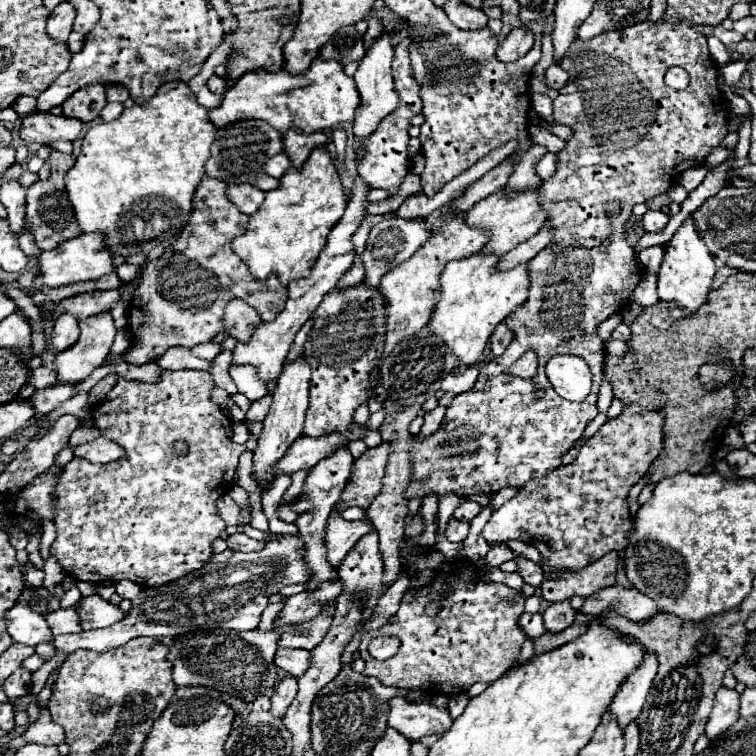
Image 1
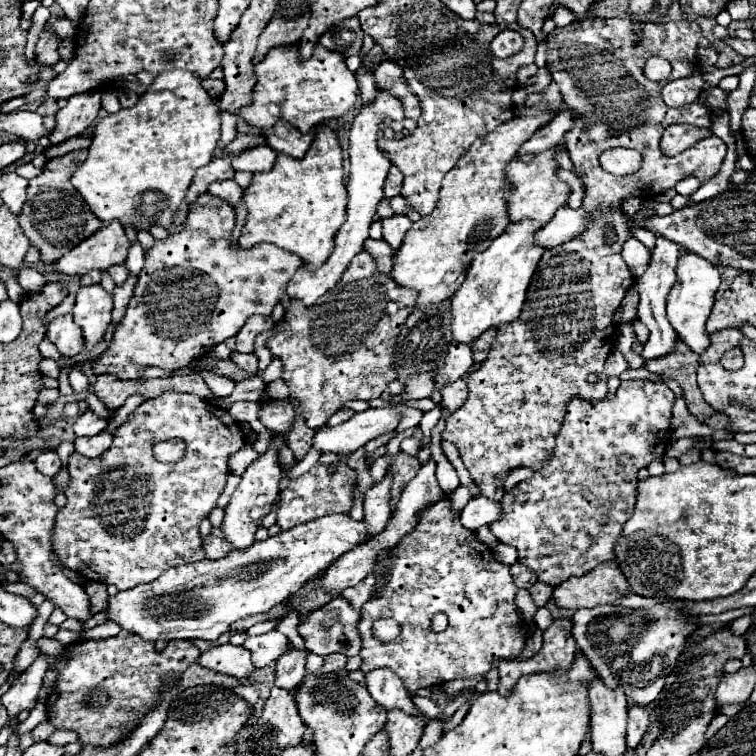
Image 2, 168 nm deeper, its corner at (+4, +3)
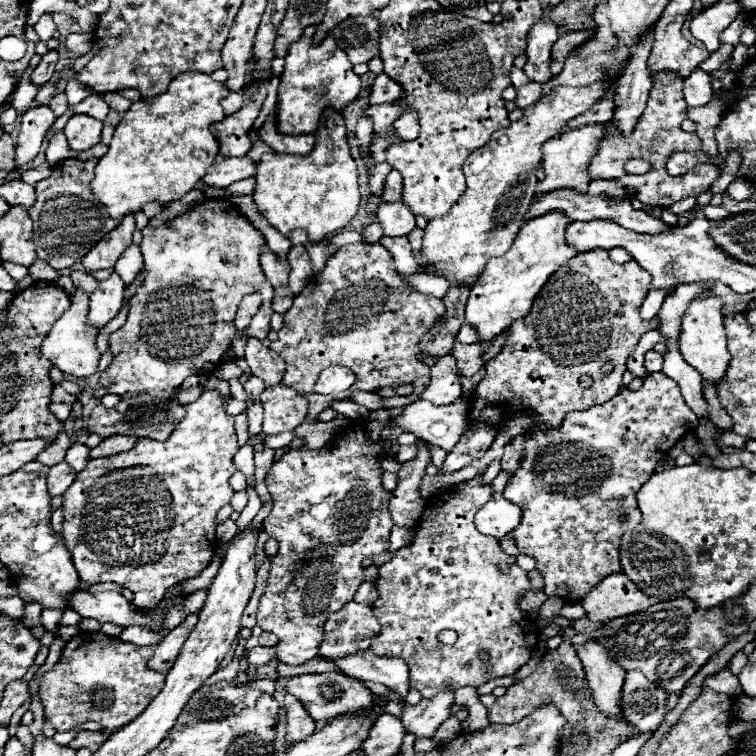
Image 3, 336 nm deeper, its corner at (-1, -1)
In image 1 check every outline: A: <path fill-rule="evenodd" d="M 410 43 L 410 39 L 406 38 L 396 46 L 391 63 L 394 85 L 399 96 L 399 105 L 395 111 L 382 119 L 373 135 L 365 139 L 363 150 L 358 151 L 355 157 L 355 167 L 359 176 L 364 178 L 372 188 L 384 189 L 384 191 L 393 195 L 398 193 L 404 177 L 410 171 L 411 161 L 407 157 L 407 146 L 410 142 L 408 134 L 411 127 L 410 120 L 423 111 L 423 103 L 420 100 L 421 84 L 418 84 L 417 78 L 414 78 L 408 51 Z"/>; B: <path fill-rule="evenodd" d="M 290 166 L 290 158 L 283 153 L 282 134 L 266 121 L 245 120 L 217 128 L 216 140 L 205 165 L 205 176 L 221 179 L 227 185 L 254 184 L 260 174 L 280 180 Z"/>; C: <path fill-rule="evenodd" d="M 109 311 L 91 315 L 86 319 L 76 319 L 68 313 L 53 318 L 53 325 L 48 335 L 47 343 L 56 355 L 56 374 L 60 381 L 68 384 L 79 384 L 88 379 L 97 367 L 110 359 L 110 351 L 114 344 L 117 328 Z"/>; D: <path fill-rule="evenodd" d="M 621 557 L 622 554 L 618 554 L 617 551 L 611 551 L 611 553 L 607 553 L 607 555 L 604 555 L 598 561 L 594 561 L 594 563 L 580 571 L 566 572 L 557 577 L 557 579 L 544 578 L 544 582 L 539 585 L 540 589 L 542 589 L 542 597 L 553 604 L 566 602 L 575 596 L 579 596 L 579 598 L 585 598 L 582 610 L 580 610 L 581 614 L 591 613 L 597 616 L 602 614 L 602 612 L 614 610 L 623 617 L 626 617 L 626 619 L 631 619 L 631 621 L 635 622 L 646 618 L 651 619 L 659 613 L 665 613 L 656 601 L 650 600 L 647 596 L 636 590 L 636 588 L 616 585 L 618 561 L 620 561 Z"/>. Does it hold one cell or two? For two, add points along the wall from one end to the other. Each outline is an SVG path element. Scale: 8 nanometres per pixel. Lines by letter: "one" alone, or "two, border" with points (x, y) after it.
A: one
B: two, border (282, 152), (271, 155), (261, 165), (263, 173)
C: two, border (79, 320), (77, 340), (71, 346), (56, 353)
D: two, border (615, 585), (601, 588), (585, 598)

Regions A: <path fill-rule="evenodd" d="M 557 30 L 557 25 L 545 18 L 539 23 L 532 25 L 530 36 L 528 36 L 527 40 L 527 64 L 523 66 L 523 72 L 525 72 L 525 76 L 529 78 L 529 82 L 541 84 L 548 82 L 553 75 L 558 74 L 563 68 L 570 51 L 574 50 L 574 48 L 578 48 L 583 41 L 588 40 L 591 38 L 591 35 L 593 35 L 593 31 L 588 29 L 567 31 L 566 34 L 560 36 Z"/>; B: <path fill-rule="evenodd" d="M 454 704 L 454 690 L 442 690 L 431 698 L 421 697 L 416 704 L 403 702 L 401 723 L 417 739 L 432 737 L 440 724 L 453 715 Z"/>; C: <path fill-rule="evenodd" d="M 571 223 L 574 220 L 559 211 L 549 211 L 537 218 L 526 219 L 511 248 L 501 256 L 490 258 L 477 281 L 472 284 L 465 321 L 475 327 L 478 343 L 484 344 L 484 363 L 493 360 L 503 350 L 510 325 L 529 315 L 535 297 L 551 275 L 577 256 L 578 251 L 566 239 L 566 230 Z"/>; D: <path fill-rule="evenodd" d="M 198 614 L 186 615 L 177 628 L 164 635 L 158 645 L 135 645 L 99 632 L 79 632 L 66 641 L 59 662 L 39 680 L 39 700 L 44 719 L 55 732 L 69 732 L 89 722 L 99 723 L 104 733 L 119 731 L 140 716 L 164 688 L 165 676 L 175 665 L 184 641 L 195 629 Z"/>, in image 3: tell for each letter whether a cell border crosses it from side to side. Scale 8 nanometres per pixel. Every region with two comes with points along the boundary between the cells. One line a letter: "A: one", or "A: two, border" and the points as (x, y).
A: two, border (560, 36), (554, 42), (550, 51), (551, 61), (549, 68), (553, 74)
B: one
C: two, border (507, 331), (503, 330), (485, 341), (479, 338)
D: two, border (156, 645), (146, 664), (151, 669), (160, 671), (164, 676)

